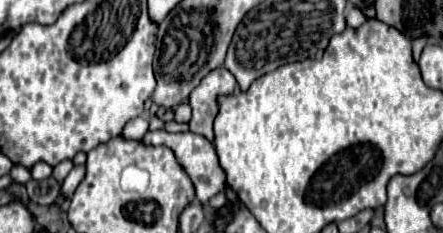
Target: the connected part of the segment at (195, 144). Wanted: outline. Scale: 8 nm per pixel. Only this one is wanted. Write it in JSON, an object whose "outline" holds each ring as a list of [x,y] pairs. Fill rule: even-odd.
{"outline":[[[149,131],[145,137],[143,137],[143,143],[145,145],[167,145],[169,149],[175,151],[179,163],[183,165],[185,173],[191,177],[193,175],[193,185],[195,185],[195,196],[203,205],[215,197],[217,193],[223,193],[227,183],[225,183],[225,171],[221,169],[219,165],[219,159],[217,159],[217,151],[213,147],[211,141],[207,141],[205,137],[197,137],[195,133],[167,133],[167,131]]]}

